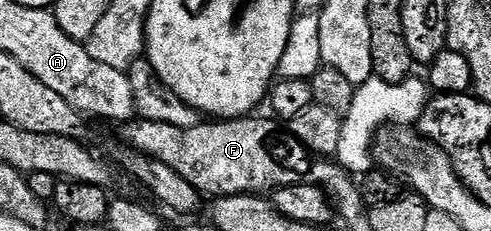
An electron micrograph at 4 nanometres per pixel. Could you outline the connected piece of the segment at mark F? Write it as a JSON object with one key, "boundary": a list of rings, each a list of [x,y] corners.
{"boundary":[[[259,116],[211,120],[206,123],[208,126],[200,124],[193,128],[132,120],[122,127],[122,141],[131,149],[167,164],[177,176],[185,176],[200,195],[211,194],[212,199],[234,194],[263,196],[288,185],[289,178],[286,168],[267,151],[267,137],[274,132],[276,123],[270,117],[255,117]]]}

